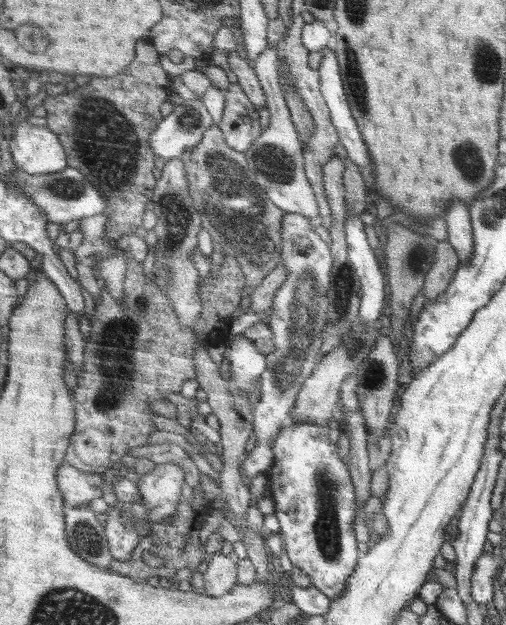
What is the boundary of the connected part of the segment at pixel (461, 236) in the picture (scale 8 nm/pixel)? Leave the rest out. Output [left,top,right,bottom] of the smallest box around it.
[443,201,474,264]

